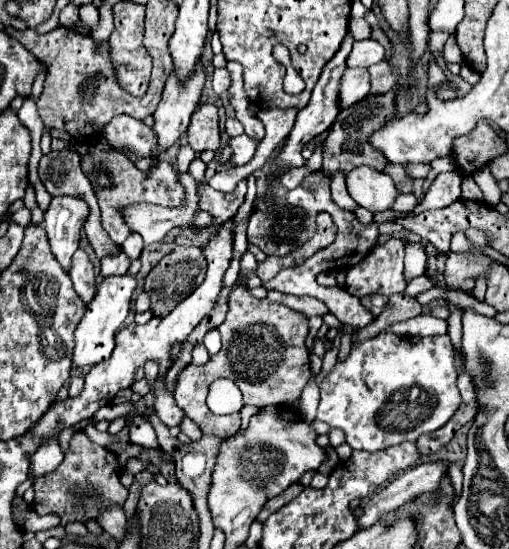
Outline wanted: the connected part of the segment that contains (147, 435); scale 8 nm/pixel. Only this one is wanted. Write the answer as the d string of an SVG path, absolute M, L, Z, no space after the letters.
M135 418L131 424L129 424L129 430L131 430L131 442L135 442L135 444L143 444L145 448L153 448L153 450L157 450L159 448L159 442L157 442L157 436L155 436L155 430L153 430L153 426L147 422L147 420L143 420L143 418Z

